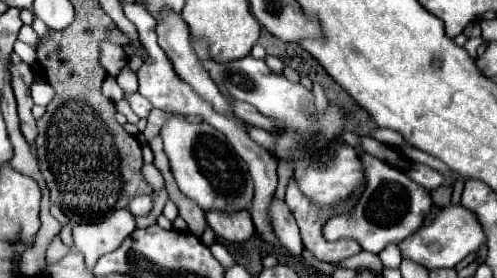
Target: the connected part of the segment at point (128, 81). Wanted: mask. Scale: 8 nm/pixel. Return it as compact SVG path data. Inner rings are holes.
M124 67L118 77L116 77L118 85L122 87L124 93L136 93L138 91L138 81L136 81L136 73L132 73L128 67Z

